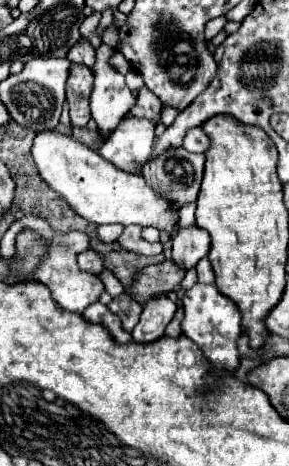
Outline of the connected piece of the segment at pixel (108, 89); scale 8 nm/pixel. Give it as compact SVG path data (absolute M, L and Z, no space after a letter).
M108 45L98 47L98 67L94 69L94 91L90 95L92 119L96 121L102 139L108 139L116 131L118 123L130 113L136 103L136 97L124 83L124 75L108 65L112 53L114 51Z

